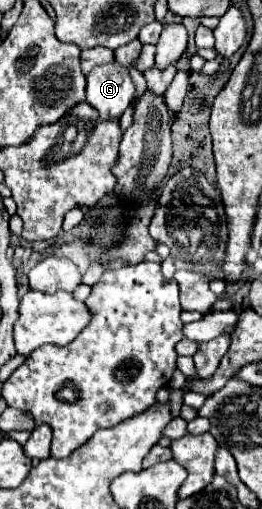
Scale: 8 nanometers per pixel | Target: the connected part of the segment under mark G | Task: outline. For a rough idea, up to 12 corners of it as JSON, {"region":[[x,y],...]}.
{"region":[[117,62],[87,76],[87,102],[99,118],[121,118],[135,86]]}

